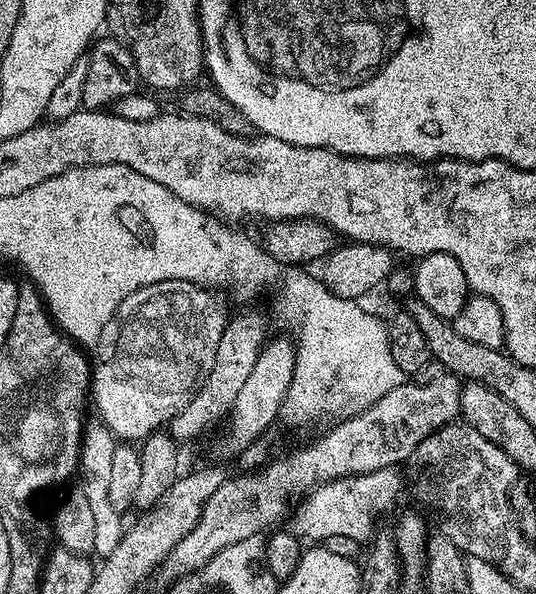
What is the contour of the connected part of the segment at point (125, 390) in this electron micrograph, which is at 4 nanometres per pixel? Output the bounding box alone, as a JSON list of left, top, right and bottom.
[90,281,226,443]

